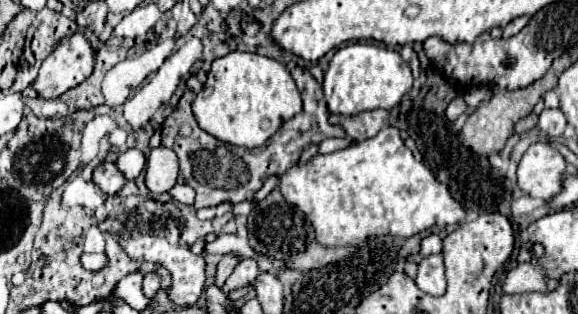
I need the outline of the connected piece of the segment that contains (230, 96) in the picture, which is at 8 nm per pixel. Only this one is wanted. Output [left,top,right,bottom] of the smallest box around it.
[192,51,302,147]

